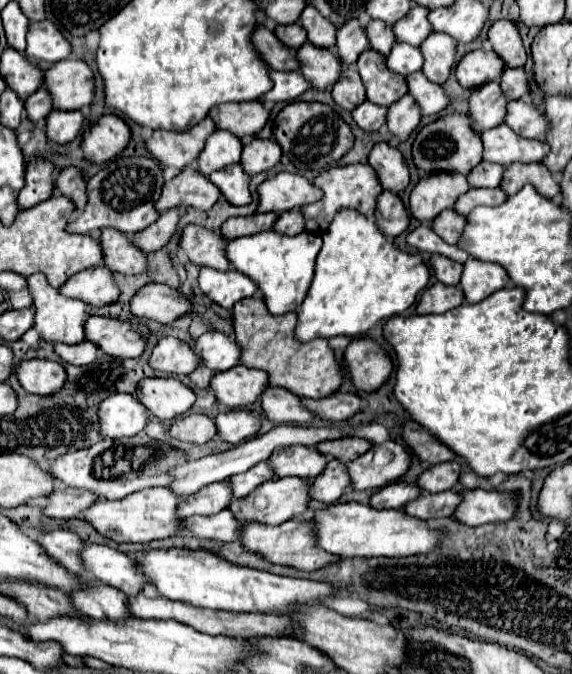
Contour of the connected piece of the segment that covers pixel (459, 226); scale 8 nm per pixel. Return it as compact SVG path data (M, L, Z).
M452 209L442 211L442 213L432 221L434 233L436 233L440 239L444 239L446 243L458 243L464 225L466 225L466 217L454 213Z

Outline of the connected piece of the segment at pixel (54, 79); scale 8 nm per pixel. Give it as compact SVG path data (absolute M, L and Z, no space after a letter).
M64 59L64 61L54 63L50 69L46 69L44 87L52 97L54 109L60 109L60 111L74 111L74 109L88 107L94 99L94 75L90 67L78 59Z

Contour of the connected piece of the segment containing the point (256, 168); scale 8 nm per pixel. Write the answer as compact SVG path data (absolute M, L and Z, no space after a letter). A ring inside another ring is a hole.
M254 137L248 145L244 145L240 165L248 175L256 175L272 169L280 161L280 155L282 149L276 141Z

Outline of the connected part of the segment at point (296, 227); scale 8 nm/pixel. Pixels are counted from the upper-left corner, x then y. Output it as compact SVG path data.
M292 209L292 211L286 211L282 215L278 215L278 221L274 223L274 229L276 233L286 233L286 235L298 235L304 231L304 219L302 219L302 213L298 209Z

